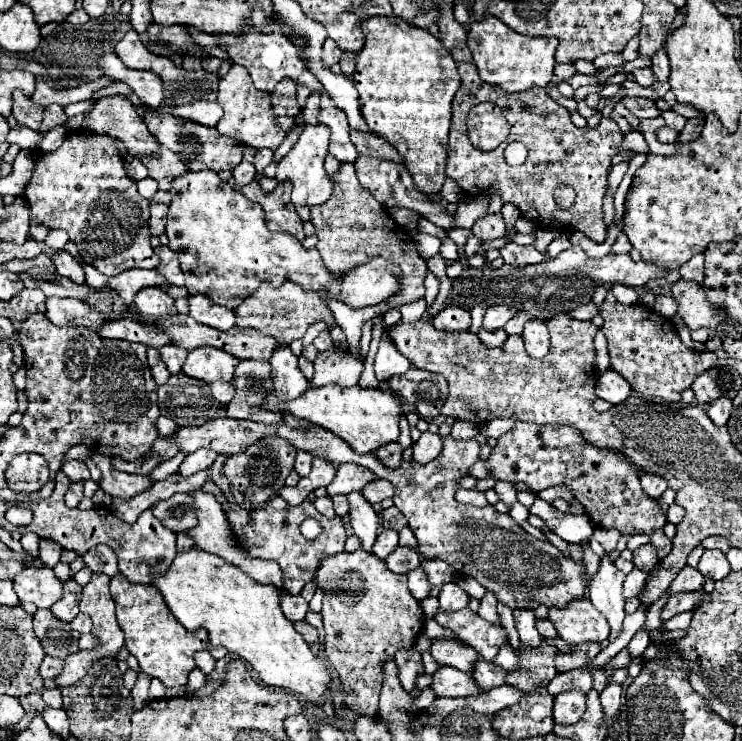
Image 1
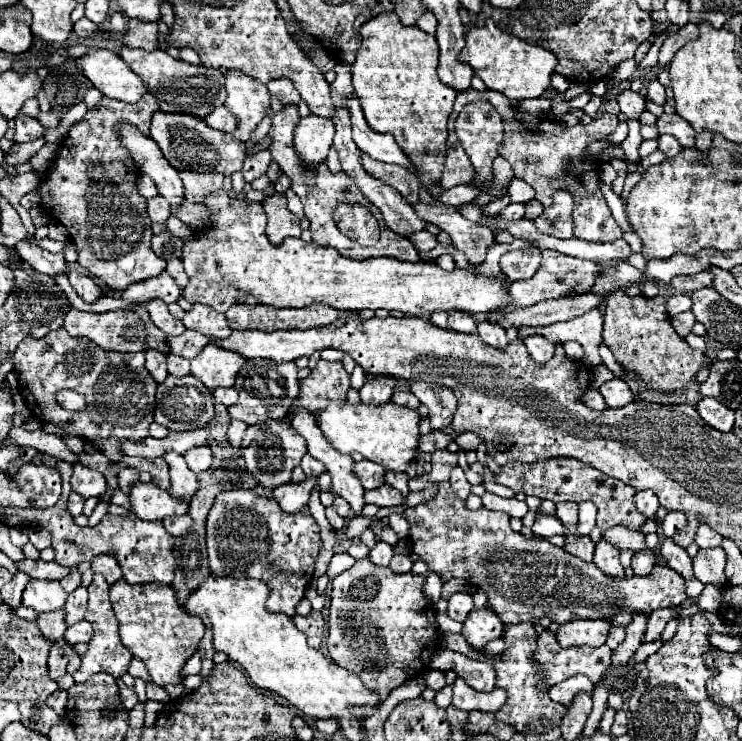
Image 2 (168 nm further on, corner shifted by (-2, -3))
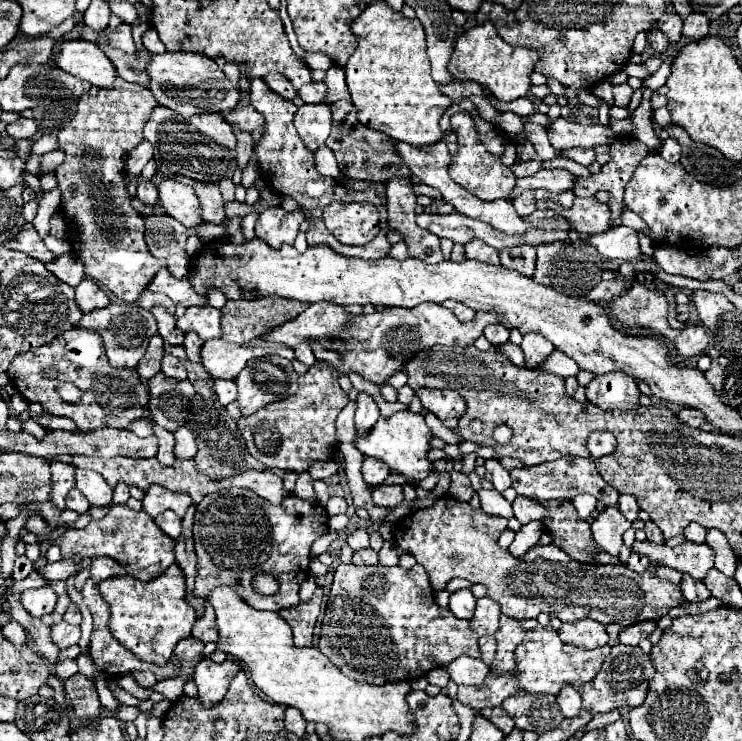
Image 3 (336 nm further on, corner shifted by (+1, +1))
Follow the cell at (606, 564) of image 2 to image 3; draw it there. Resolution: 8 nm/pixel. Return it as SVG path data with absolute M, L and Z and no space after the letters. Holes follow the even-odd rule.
M606 506L590 522L590 528L596 544L606 552L610 552L612 556L618 556L622 546L622 534L624 530L630 528L630 522L622 516L622 512L616 506Z

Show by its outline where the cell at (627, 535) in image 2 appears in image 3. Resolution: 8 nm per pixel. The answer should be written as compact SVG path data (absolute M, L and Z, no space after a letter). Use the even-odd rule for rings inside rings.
M644 540L634 542L632 552L644 554L652 564L662 564L682 574L690 574L696 580L702 580L702 576L706 576L706 572L714 566L714 550L708 544L684 542L668 548L666 544L652 544Z

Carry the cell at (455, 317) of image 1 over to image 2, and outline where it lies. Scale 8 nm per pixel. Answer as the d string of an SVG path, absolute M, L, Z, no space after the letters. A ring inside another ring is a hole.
M451 312L447 322L449 322L449 330L453 330L453 332L467 332L467 334L477 332L475 318L467 312Z

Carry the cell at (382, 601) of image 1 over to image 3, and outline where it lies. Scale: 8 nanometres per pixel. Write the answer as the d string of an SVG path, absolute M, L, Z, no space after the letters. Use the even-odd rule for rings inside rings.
M340 564L334 572L332 590L328 594L318 648L342 674L352 680L370 684L386 684L400 680L410 682L426 676L434 668L450 664L462 654L470 658L480 658L478 636L470 628L470 622L458 620L452 612L436 604L428 574L420 564L410 570L404 570L400 566L386 568Z

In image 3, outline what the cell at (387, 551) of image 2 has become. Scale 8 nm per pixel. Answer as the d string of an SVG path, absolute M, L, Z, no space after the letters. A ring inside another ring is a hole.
M372 548L366 550L358 550L352 556L352 564L356 566L370 566L370 564L378 564L378 552L374 552Z

